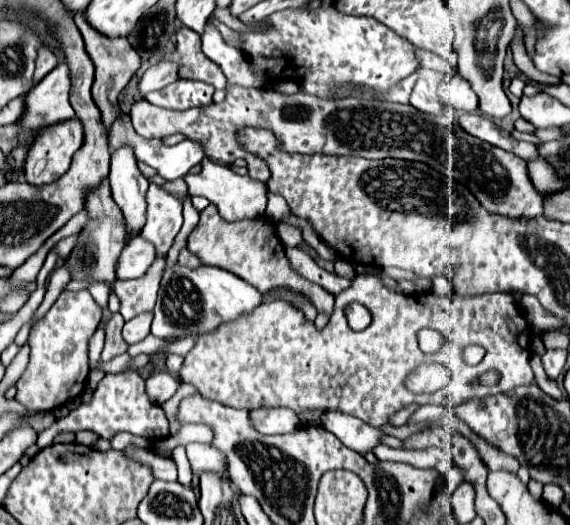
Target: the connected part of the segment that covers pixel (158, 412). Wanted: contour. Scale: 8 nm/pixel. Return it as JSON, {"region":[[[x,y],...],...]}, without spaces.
{"region":[[[128,371],[128,373],[106,373],[104,379],[98,383],[92,399],[88,403],[82,403],[74,411],[70,411],[66,417],[56,419],[48,429],[38,433],[36,445],[40,449],[52,445],[52,439],[62,431],[82,431],[90,429],[98,433],[102,439],[112,439],[120,431],[128,431],[132,435],[140,435],[146,439],[152,439],[152,433],[168,433],[168,419],[164,415],[164,409],[148,399],[146,393],[146,379],[140,373]]]}

